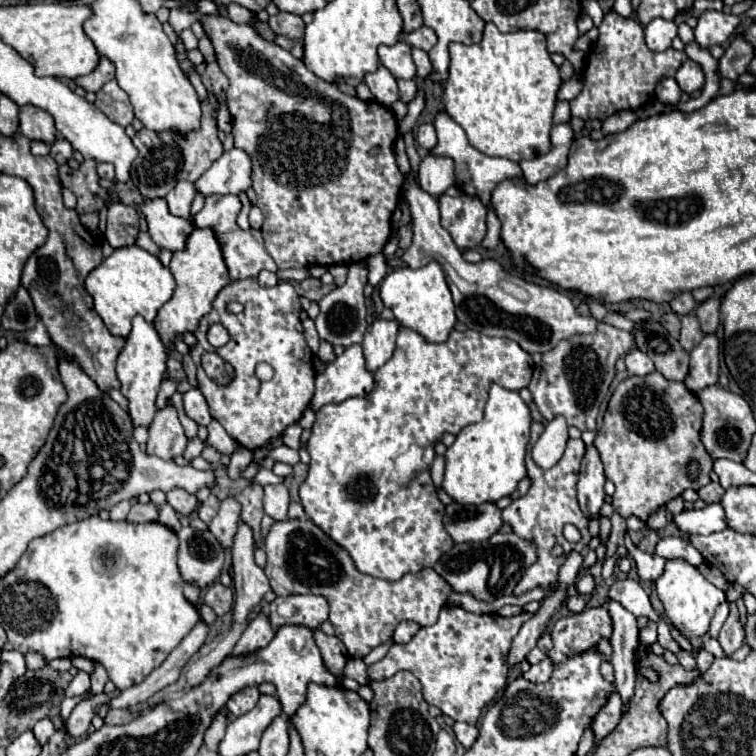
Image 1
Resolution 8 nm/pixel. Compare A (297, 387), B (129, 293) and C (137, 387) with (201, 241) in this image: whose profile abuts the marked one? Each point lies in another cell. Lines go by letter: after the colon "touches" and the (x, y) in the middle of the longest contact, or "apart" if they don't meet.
A: touches (212, 307)
B: touches (172, 292)
C: touches (160, 339)

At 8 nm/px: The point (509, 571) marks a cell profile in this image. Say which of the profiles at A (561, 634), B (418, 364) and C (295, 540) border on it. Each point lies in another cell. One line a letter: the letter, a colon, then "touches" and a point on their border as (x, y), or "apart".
A: apart
B: touches (443, 553)
C: touches (443, 577)

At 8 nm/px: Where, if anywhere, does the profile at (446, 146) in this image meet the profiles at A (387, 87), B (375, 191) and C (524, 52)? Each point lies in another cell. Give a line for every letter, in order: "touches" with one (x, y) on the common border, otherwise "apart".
A: apart
B: apart
C: touches (472, 144)

